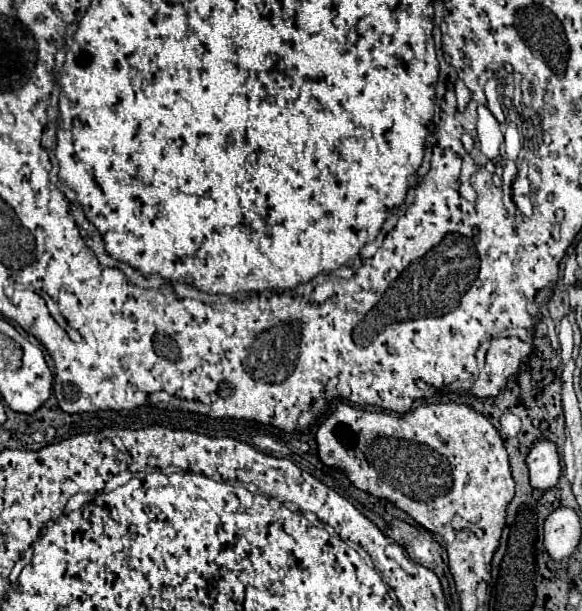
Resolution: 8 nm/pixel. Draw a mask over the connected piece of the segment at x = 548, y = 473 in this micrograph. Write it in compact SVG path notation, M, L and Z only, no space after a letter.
M538 438L526 456L530 486L536 490L550 490L562 476L558 446L548 438Z

